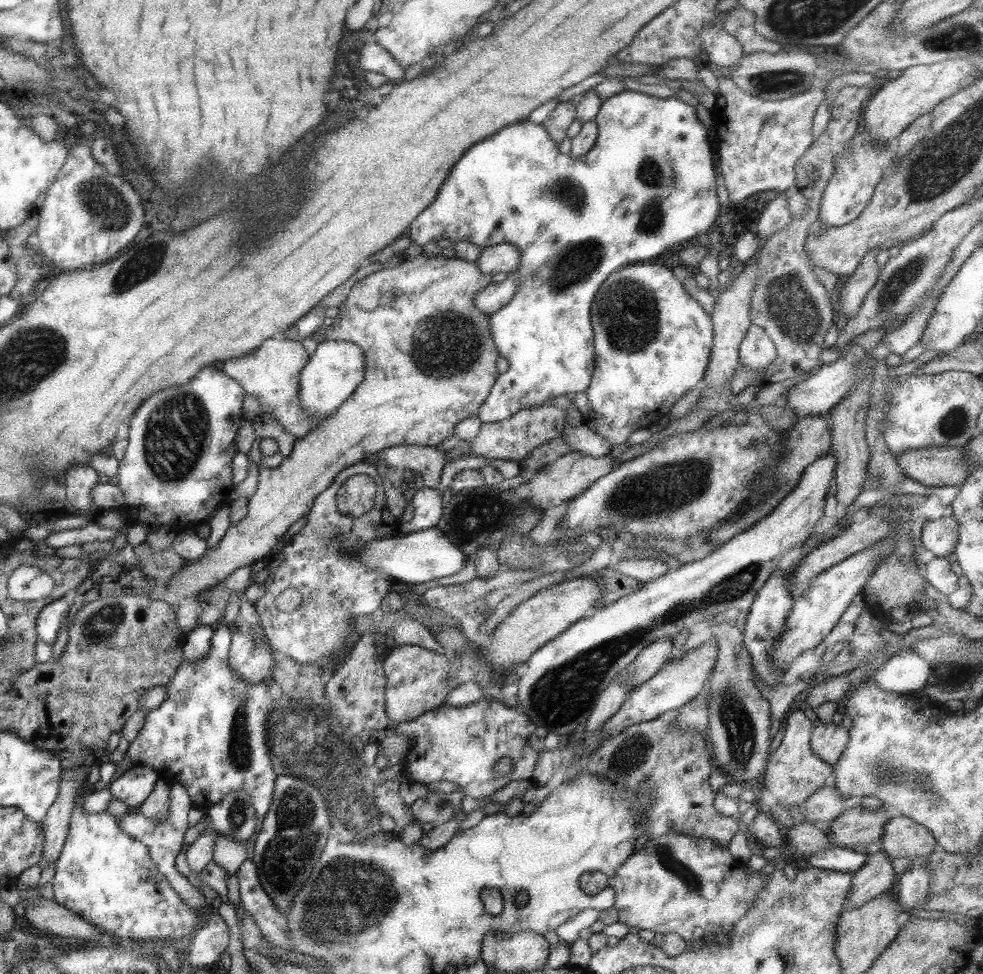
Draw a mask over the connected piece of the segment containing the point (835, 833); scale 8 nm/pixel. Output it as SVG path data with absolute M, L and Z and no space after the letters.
M853 805L850 809L845 810L835 820L832 820L829 827L831 835L827 834L828 830L825 830L825 834L828 839L837 843L837 847L850 848L857 852L866 852L865 846L869 842L875 842L880 840L882 835L882 828L886 821L890 818L889 812L883 806L875 810L867 810L857 805Z

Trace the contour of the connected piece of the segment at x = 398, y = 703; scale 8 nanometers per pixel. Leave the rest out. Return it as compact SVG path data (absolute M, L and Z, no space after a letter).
M402 645L393 647L383 658L383 677L385 677L384 710L389 720L388 728L417 719L433 709L443 707L445 698L451 692L449 686L450 663L445 656L437 655L428 649Z

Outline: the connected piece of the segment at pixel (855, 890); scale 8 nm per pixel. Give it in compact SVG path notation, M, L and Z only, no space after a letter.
M881 851L867 854L868 859L859 870L852 873L848 893L845 895L841 911L859 908L863 903L881 895L893 882L895 873L891 863Z

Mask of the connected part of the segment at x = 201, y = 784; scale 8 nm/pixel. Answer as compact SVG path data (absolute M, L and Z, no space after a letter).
M223 623L214 626L207 657L189 663L183 660L165 685L165 698L155 710L145 714L145 721L137 736L129 743L126 754L133 764L152 768L158 780L167 786L179 784L186 790L192 806L197 810L206 810L225 795L242 791L247 793L257 820L263 820L273 794L276 775L273 773L270 749L266 742L266 732L270 718L274 715L276 702L269 695L268 681L245 684L241 677L229 669L228 650L233 630Z

